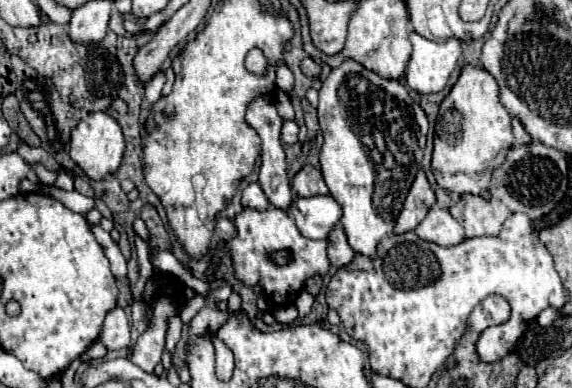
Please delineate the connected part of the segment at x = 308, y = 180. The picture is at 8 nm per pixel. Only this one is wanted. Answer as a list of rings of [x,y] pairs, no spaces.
[[[305,165],[299,169],[299,173],[293,177],[293,183],[291,183],[293,191],[299,195],[299,197],[313,197],[313,195],[329,195],[329,189],[325,185],[325,179],[323,179],[323,173],[313,167],[313,165]]]

